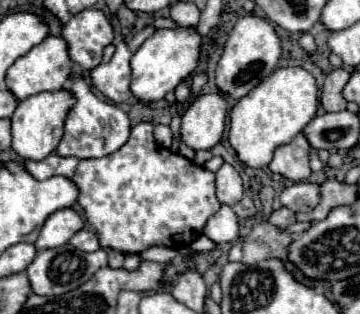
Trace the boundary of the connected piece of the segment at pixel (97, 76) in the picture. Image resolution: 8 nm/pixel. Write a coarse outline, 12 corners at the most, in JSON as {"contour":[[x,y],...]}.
{"contour":[[124,43],[112,59],[92,69],[94,87],[114,103],[132,97],[130,59]]}

